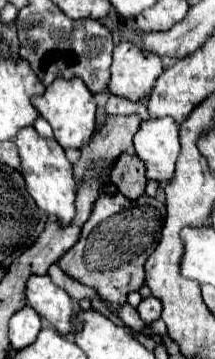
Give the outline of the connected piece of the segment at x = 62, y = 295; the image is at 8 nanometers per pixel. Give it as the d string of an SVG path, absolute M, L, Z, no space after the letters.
M48 274L32 276L26 286L26 298L30 306L46 318L62 336L70 332L72 326L72 298L66 290L56 286Z

